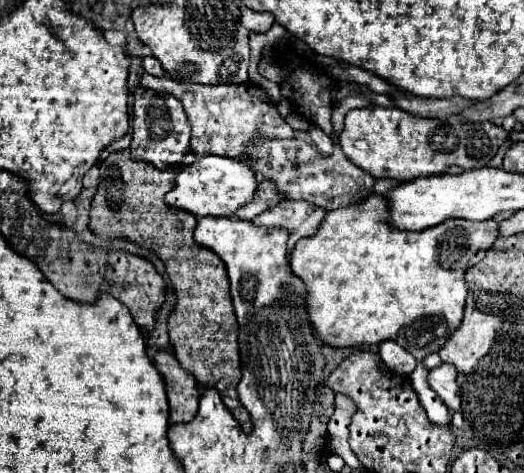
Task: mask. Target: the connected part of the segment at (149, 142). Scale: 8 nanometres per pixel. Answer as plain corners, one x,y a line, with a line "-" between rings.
138,86
134,90
134,112
132,112
132,160
142,160
158,170
182,168
184,156
190,150
190,124
184,114
182,102
170,94
158,94

